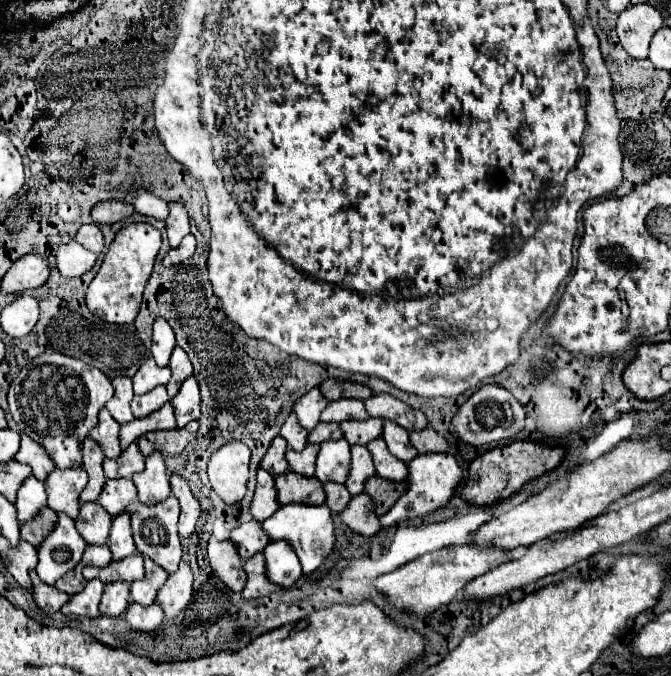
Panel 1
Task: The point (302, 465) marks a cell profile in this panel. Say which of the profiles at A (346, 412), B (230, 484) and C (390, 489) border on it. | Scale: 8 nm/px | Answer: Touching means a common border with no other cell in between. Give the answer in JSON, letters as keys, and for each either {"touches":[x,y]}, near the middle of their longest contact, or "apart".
{"A":"apart","B":"apart","C":"apart"}

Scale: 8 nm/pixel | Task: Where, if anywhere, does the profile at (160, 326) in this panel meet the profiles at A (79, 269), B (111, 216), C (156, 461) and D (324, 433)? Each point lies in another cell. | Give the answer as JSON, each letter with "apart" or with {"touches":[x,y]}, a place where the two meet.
{"A":"apart","B":"apart","C":"apart","D":"apart"}

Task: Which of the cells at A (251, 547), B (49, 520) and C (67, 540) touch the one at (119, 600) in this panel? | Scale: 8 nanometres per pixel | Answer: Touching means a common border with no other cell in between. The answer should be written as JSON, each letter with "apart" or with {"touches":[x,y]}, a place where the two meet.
{"A":"apart","B":"apart","C":"apart"}

